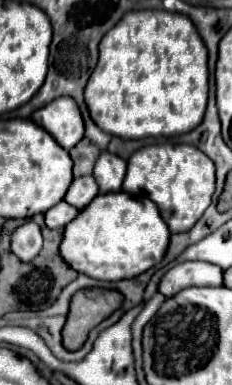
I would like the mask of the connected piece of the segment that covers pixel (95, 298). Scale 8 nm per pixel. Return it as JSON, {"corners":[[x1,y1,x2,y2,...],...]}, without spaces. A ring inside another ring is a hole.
{"corners":[[87,288,79,290,71,298,71,308,67,314,67,322,61,330,63,346,67,350,79,350,89,332,103,322,107,316,111,316,123,302,123,296,117,290,107,288]]}

